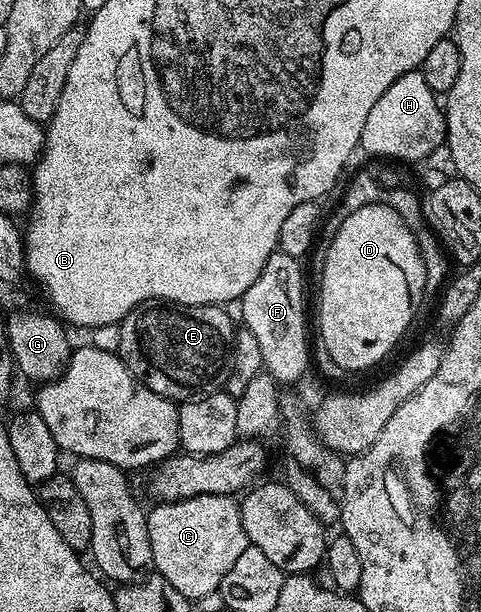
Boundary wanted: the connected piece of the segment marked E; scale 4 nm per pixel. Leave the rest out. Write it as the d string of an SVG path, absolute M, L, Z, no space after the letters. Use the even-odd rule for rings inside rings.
M159 301L141 302L119 323L121 344L120 359L133 376L143 386L158 392L158 396L170 398L179 404L188 399L223 391L228 385L228 371L232 365L232 343L234 325L225 307L220 304L210 306L181 306L161 304Z

